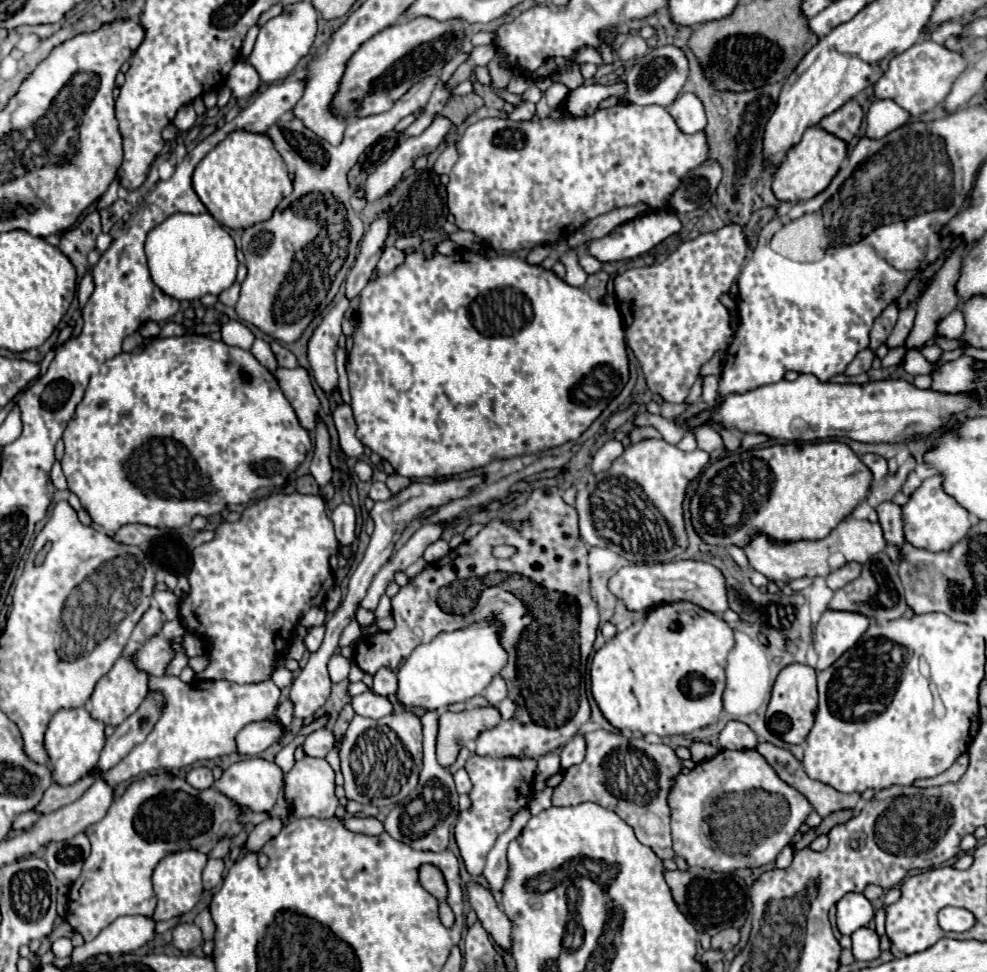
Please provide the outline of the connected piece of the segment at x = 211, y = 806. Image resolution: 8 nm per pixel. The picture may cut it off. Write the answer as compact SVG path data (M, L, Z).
M168 773L146 775L128 785L126 793L118 797L108 809L106 817L86 829L86 835L92 843L92 853L84 863L80 879L72 885L68 897L68 913L66 921L72 925L76 933L84 937L84 941L92 941L104 927L108 927L114 919L124 915L144 915L150 917L156 907L156 895L152 891L152 871L158 861L170 853L186 851L186 849L204 849L210 841L218 841L220 837L236 835L244 825L238 821L242 809L230 801L224 793L216 789L196 791L180 777L172 777Z

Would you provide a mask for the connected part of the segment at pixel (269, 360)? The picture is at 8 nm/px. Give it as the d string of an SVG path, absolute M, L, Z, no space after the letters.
M256 339L250 351L252 351L252 355L254 355L264 367L270 369L270 373L274 373L274 371L278 369L276 359L274 359L274 355L272 355L272 351L270 351L270 345L268 345L264 339Z

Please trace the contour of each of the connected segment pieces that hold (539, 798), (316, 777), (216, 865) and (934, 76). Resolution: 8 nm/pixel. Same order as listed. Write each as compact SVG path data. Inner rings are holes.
M546 787L542 793L538 793L538 795L534 797L534 802L529 804L532 815L537 815L537 813L548 809L548 807L552 805L552 793L554 793L554 787Z
M304 757L296 761L294 767L284 777L284 801L290 809L290 815L288 815L290 819L334 817L334 811L338 807L338 797L334 795L334 771L328 765L328 761L316 759L316 757Z
M210 857L202 871L204 889L214 889L218 883L222 883L222 875L224 875L224 861Z
M920 41L890 61L888 71L874 85L874 97L892 99L902 109L906 109L912 119L918 119L922 113L932 111L944 101L952 89L952 83L964 69L966 61L958 53L952 53L934 41Z

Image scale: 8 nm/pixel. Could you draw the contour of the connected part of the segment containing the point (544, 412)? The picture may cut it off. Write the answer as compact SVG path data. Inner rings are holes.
M456 251L452 255L440 255L440 253L434 253L430 259L426 257L426 253L412 253L412 255L406 255L404 263L398 265L392 273L388 275L380 275L376 279L372 279L364 291L360 293L360 307L358 307L358 325L352 333L352 339L354 339L354 349L352 349L352 355L350 355L350 363L346 365L346 371L350 371L350 395L352 395L352 401L350 401L350 407L354 411L354 421L356 421L356 437L366 445L370 447L374 453L378 453L382 459L386 459L396 473L408 477L408 479L420 479L420 477L450 477L450 475L458 475L458 473L464 473L464 471L472 471L472 469L478 469L478 467L486 467L490 461L494 459L510 459L512 455L534 455L538 451L546 451L546 449L552 449L552 447L560 447L564 445L566 441L574 441L578 439L592 423L594 419L604 411L604 407L622 391L622 387L626 385L628 381L628 355L626 355L626 341L624 341L624 325L622 325L622 317L620 317L620 311L618 311L618 305L612 303L612 305L606 305L602 301L596 301L592 299L584 289L580 287L572 287L568 285L566 281L562 281L560 277L554 275L554 271L550 269L544 269L540 265L530 265L526 259L520 259L520 257L514 257L514 255L496 255L496 257L484 257L484 255L478 255L474 251Z

